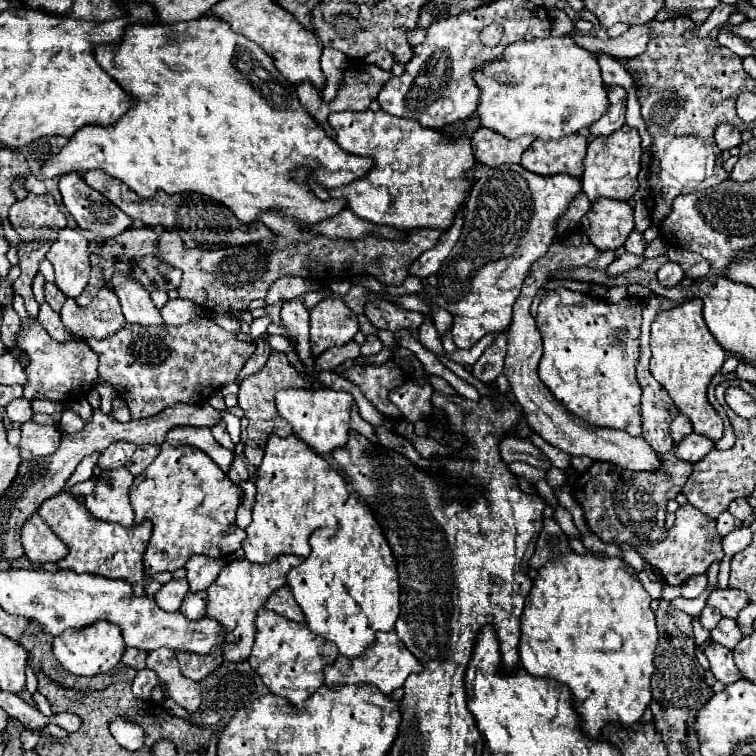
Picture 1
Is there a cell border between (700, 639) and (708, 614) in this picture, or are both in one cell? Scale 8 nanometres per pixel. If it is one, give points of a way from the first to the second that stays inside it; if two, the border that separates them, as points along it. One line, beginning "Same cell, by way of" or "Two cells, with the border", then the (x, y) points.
Two cells, with the border (700, 617), (700, 623), (702, 624), (702, 627), (711, 632)

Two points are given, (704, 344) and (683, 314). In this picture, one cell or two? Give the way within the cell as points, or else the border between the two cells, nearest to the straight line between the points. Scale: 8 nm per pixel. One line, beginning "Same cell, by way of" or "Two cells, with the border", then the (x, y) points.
Same cell, by way of (687, 333)

